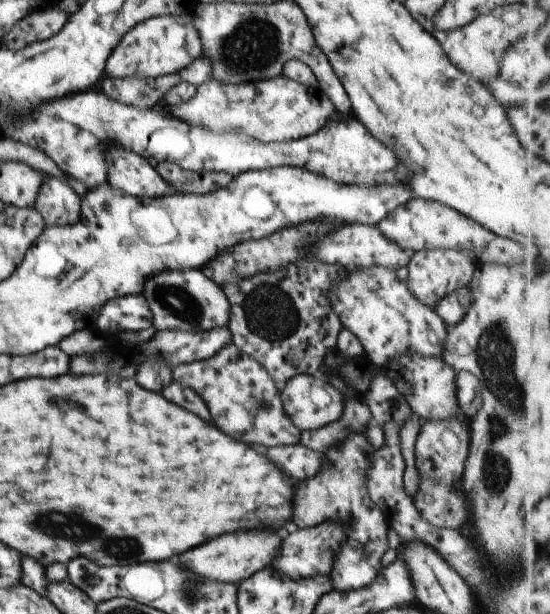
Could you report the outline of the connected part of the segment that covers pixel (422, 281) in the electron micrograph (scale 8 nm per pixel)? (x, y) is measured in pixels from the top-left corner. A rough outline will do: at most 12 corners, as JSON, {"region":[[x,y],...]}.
{"region":[[421,250],[407,264],[408,290],[424,306],[469,287],[472,254]]}

